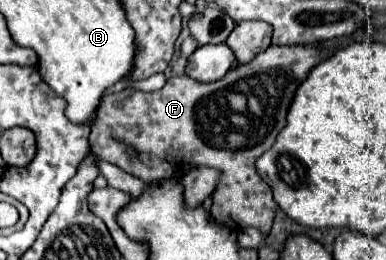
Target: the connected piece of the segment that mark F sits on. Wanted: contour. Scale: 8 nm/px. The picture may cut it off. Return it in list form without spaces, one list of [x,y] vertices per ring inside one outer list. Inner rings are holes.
[[[269,47],[215,83],[199,83],[183,75],[167,79],[157,91],[125,89],[107,95],[91,125],[91,151],[145,183],[162,180],[169,161],[175,167],[205,165],[217,169],[221,177],[211,195],[215,221],[225,225],[227,219],[237,229],[257,227],[265,243],[277,203],[273,201],[271,187],[259,179],[255,159],[273,145],[285,125],[285,113],[299,83],[327,55],[317,47]],[[233,93],[243,93],[239,95],[245,97],[243,111],[233,109]],[[127,147],[133,147],[135,153],[127,153]]]

